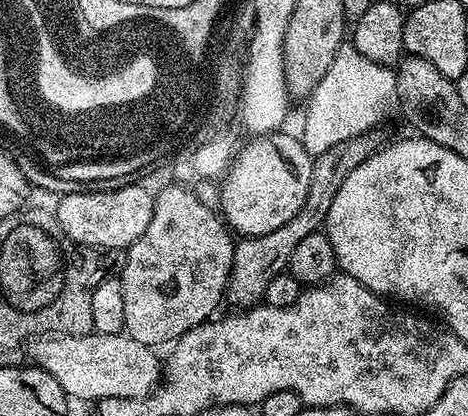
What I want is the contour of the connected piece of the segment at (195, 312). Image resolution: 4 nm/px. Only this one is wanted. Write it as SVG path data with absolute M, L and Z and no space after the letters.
M176 183L157 190L152 219L148 227L144 227L144 235L140 235L140 239L133 241L125 250L126 262L120 270L124 291L124 332L126 336L136 339L136 343L151 347L169 346L192 327L211 320L219 312L218 304L223 304L226 284L230 282L236 241L223 218L215 210L214 214L198 196L192 190L183 192Z

